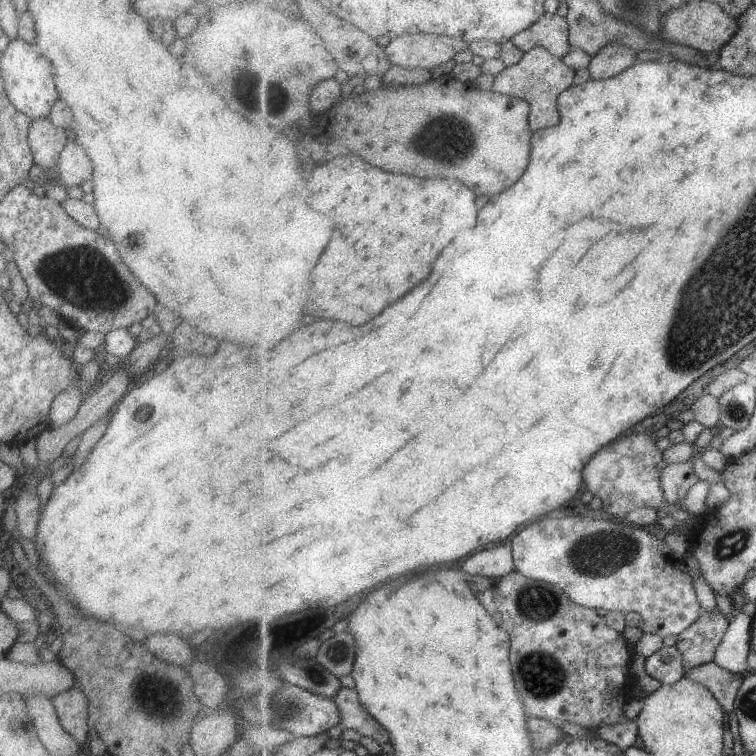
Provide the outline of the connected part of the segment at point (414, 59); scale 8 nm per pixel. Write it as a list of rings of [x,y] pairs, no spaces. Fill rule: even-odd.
[[[406,33],[385,42],[392,64],[405,64],[419,69],[436,68],[470,50],[471,43],[462,38],[430,33]]]

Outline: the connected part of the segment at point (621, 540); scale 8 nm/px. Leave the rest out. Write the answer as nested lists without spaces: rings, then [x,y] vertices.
[[[556,516],[544,518],[512,542],[517,570],[528,578],[540,579],[561,586],[578,604],[590,606],[602,612],[616,610],[622,613],[640,613],[645,623],[640,628],[644,634],[659,634],[664,638],[680,636],[703,614],[702,604],[690,574],[688,561],[678,556],[670,544],[650,534],[644,527],[631,522],[620,523],[612,520],[594,520],[586,516]]]

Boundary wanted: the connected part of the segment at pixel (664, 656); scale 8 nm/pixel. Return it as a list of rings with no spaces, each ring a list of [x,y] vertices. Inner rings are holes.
[[[677,646],[659,650],[646,660],[645,670],[650,676],[666,684],[679,683],[688,676],[684,655]]]

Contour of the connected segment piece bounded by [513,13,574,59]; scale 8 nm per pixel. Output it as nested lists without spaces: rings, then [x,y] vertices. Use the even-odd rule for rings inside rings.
[[[557,13],[544,14],[533,27],[515,36],[513,41],[525,53],[536,47],[546,47],[561,59],[574,49],[570,42],[570,22]]]

